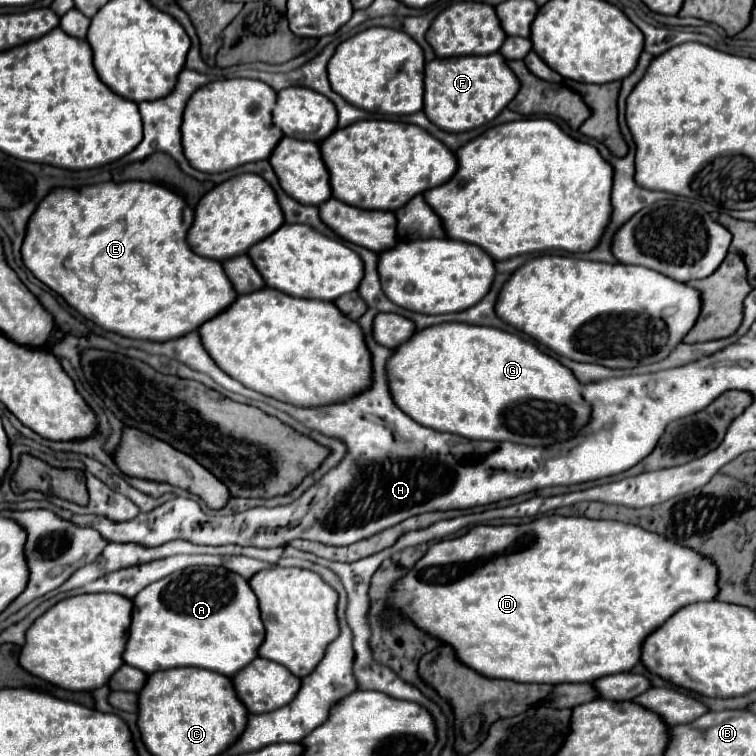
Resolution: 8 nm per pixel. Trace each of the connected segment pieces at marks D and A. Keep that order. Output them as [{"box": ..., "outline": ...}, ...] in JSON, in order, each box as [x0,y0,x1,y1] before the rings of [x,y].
[{"box":[392,515,716,683],"outline":[[[544,515],[526,525],[476,525],[466,535],[456,539],[444,539],[434,543],[426,555],[410,569],[392,591],[392,605],[400,609],[408,619],[412,619],[426,633],[442,639],[452,645],[458,653],[458,659],[470,669],[480,671],[482,675],[494,679],[512,679],[520,683],[586,683],[596,681],[600,677],[612,673],[630,671],[640,663],[640,653],[644,639],[652,633],[652,629],[660,627],[666,619],[670,619],[676,611],[690,603],[698,601],[714,601],[716,599],[716,565],[708,565],[708,561],[700,561],[698,553],[692,549],[680,549],[676,541],[668,541],[668,537],[656,537],[656,533],[648,533],[630,523],[620,521],[604,521],[604,519],[586,519],[586,517],[562,517],[562,515]]]},{"box":[124,567,264,677],"outline":[[[188,567],[150,583],[134,597],[124,661],[148,675],[172,667],[200,667],[234,677],[258,657],[264,637],[258,597],[244,577],[224,567]]]}]

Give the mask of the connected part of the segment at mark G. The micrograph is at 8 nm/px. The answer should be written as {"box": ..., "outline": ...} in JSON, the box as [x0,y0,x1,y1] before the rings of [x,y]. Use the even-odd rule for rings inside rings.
{"box":[388,323,592,447],"outline":[[[448,323],[448,325],[434,325],[428,327],[424,331],[414,333],[414,337],[400,345],[394,355],[388,361],[388,379],[390,379],[390,389],[394,395],[396,405],[408,413],[412,419],[416,419],[420,425],[442,431],[442,433],[454,433],[466,439],[478,439],[478,441],[512,441],[512,443],[520,443],[520,445],[530,445],[530,447],[538,447],[538,445],[554,445],[554,443],[564,443],[572,437],[576,437],[576,433],[580,433],[580,429],[584,429],[584,425],[588,425],[590,421],[590,413],[592,407],[584,401],[580,389],[582,383],[576,381],[572,377],[572,371],[568,371],[560,361],[556,361],[554,357],[542,353],[536,345],[520,339],[518,335],[506,333],[502,329],[488,329],[488,327],[476,327],[476,325],[460,325],[460,323]]]}

